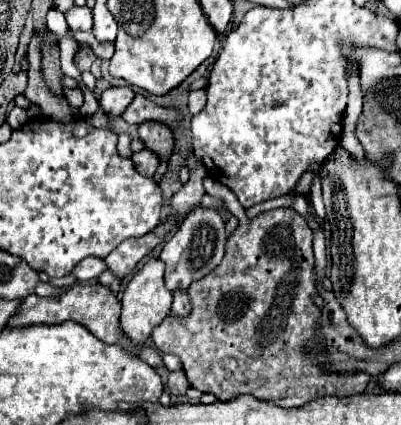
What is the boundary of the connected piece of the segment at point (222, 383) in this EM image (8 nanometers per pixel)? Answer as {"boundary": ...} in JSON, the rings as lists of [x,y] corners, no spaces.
{"boundary":[[[206,177],[204,187],[208,195],[224,199],[226,209],[238,219],[238,227],[226,241],[222,263],[204,279],[190,285],[188,295],[192,299],[192,313],[182,319],[168,315],[162,325],[154,329],[152,341],[156,343],[158,351],[174,353],[182,361],[182,369],[192,387],[226,401],[232,395],[236,397],[248,393],[256,399],[264,399],[280,407],[298,407],[326,395],[344,399],[364,393],[370,375],[342,375],[322,371],[312,363],[312,357],[308,357],[308,351],[304,349],[306,341],[314,335],[320,317],[320,309],[312,301],[318,291],[314,285],[312,229],[308,227],[306,219],[290,207],[272,209],[256,215],[254,219],[248,219],[246,209],[240,205],[238,197],[222,183]]]}

